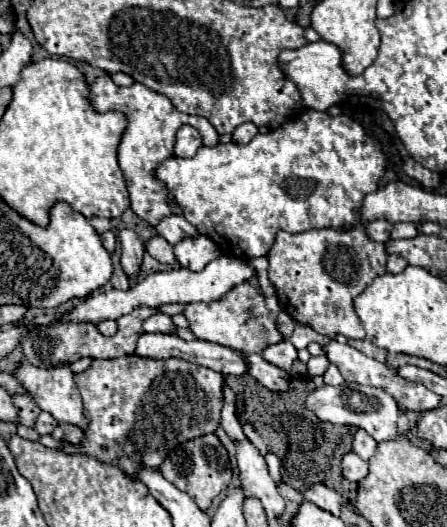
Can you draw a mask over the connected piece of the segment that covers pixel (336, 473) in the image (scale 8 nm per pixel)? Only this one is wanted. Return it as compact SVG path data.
M244 374L244 376L228 376L226 384L232 386L234 392L236 392L236 416L238 416L238 420L246 420L246 422L254 424L256 430L262 434L264 442L268 444L270 452L274 452L280 458L280 462L284 466L284 472L286 472L286 476L282 480L286 484L290 484L298 492L304 492L304 490L308 490L308 486L314 486L314 484L322 482L322 484L326 484L326 486L330 486L334 490L335 488L336 490L339 489L338 493L342 495L345 503L357 511L355 502L358 485L355 486L353 482L347 480L342 474L342 470L340 470L342 456L352 450L352 438L354 438L356 428L352 428L352 426L336 426L336 424L330 424L330 422L320 422L320 418L316 418L316 414L312 414L306 408L308 390L314 390L310 378L298 378L298 376L292 378L292 386L288 390L284 390L284 392L272 392L272 390L264 388L260 382L256 382L248 374Z

